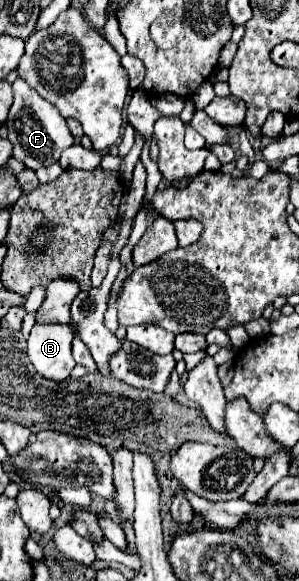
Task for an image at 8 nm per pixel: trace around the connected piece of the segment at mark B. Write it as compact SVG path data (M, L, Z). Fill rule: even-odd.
M35 324L27 338L27 356L39 374L49 374L49 380L61 382L75 368L75 360L71 354L73 332L67 324Z

